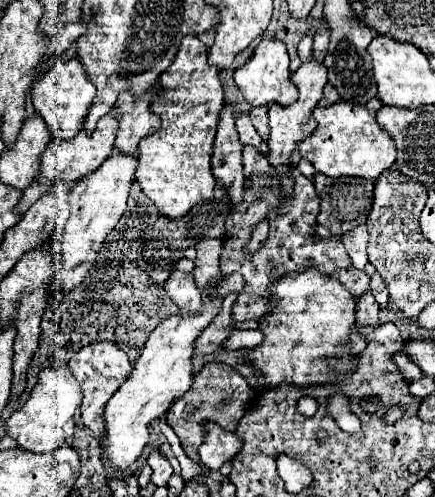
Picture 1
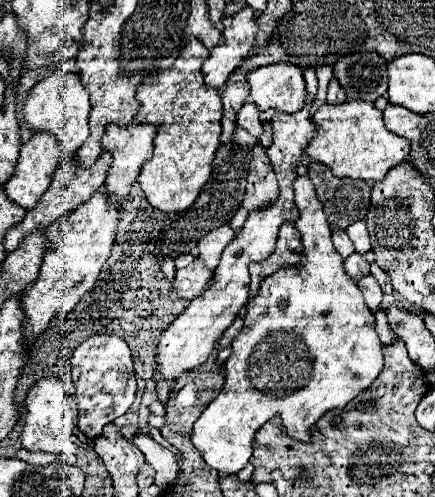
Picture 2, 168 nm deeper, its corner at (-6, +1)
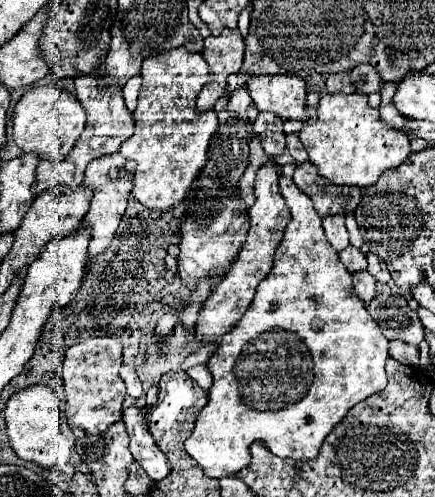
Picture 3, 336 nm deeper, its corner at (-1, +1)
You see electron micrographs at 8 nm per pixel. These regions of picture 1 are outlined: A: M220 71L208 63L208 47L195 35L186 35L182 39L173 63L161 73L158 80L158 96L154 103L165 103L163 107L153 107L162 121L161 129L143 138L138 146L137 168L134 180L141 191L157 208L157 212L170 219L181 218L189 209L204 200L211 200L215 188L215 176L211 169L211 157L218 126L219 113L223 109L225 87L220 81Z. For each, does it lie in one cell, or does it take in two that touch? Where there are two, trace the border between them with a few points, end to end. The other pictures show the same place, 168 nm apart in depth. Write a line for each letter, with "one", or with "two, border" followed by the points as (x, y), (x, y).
A: one

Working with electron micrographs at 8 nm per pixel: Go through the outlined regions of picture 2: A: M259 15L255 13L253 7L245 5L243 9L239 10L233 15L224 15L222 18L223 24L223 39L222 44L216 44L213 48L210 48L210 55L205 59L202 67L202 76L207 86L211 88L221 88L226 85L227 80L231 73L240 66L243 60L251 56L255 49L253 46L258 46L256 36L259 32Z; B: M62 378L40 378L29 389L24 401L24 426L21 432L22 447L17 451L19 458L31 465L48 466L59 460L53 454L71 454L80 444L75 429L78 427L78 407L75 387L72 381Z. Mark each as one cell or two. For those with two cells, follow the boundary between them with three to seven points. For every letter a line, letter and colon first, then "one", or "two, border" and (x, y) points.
A: one
B: two, border (22, 447), (31, 451), (39, 450), (52, 454)

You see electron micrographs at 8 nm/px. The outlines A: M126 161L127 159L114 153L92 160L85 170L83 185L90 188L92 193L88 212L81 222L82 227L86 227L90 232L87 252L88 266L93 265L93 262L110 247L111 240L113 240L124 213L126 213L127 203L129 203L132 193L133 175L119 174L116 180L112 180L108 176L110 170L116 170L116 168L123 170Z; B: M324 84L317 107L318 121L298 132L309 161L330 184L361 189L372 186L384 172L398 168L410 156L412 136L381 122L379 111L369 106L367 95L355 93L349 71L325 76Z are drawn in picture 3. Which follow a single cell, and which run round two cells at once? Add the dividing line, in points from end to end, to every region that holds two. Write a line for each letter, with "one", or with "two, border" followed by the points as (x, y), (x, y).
A: one
B: two, border (324, 92), (339, 92), (354, 93)

